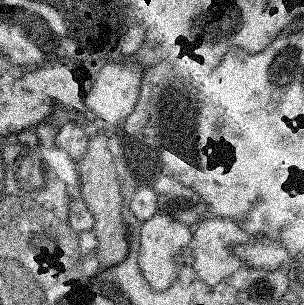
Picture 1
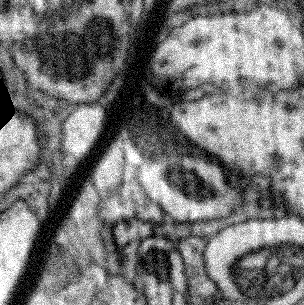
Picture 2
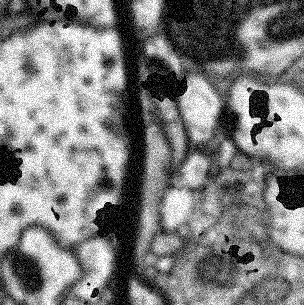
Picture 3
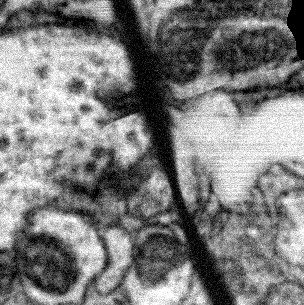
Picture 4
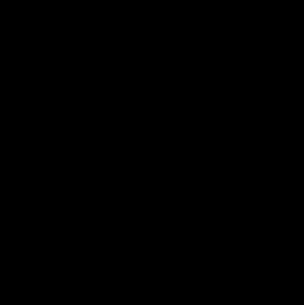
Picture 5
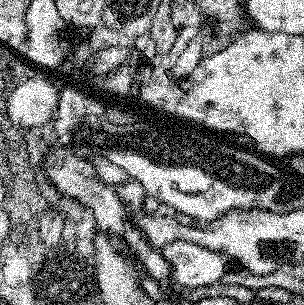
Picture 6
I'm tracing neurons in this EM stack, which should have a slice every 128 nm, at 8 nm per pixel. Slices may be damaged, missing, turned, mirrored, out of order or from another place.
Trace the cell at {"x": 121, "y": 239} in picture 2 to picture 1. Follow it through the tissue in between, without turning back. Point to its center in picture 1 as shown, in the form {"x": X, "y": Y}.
{"x": 80, "y": 221}

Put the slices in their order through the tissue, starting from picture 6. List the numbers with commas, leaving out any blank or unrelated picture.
6, 2, 4, 3, 1

